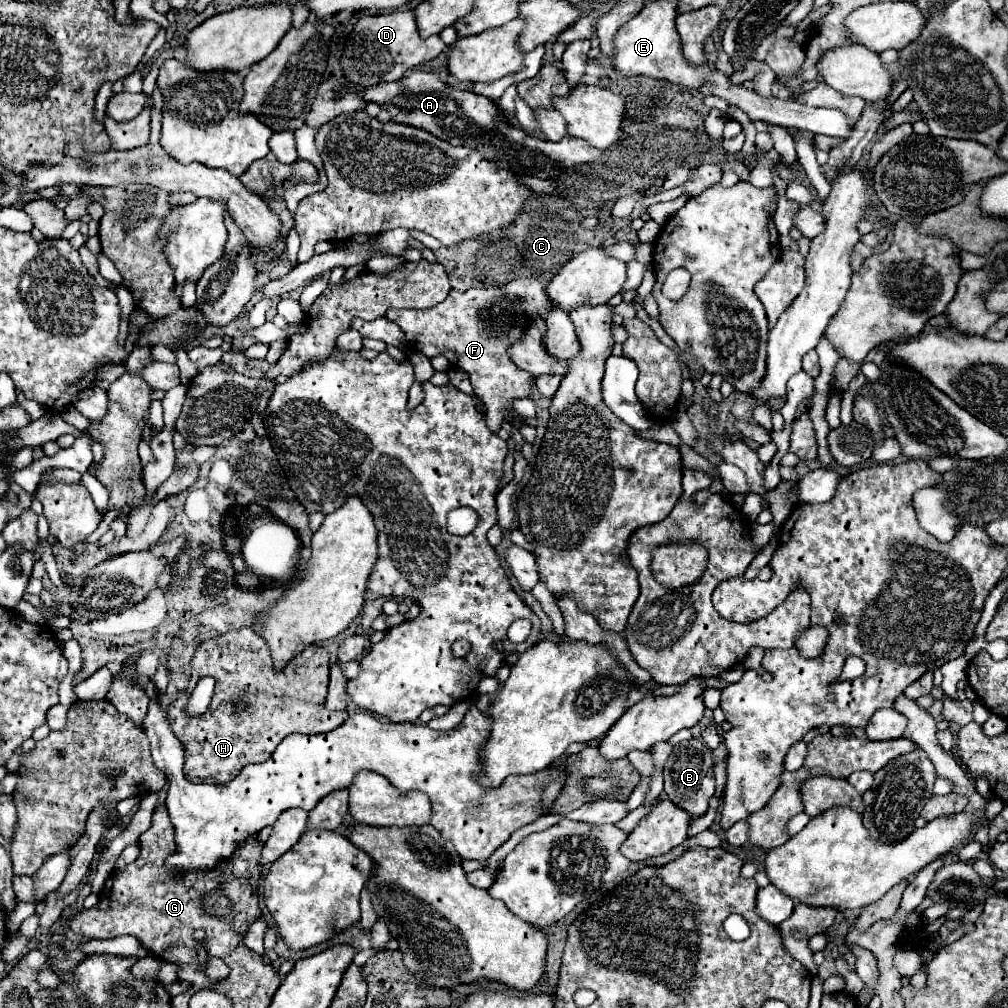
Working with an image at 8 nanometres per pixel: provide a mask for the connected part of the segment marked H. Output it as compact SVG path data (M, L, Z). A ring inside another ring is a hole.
M252 627L204 641L192 657L190 685L168 705L170 727L186 749L184 773L188 777L228 783L244 765L268 761L278 743L292 733L318 735L338 729L348 719L348 711L330 711L324 705L328 695L328 661L328 649L312 643L284 671L276 671L268 645ZM206 675L216 679L212 703L200 717L190 717L186 705L196 683ZM238 701L246 703L242 711L236 709Z

